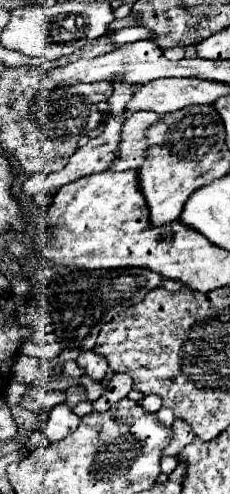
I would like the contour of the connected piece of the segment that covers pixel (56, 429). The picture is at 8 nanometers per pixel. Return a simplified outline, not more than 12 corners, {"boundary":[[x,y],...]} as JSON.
{"boundary":[[57,404],[40,420],[47,442],[63,440],[79,426],[79,416]]}

